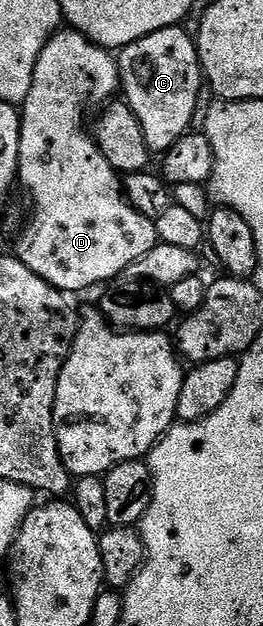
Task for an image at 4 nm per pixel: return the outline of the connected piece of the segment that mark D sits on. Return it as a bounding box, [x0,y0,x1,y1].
[17,27,157,295]

